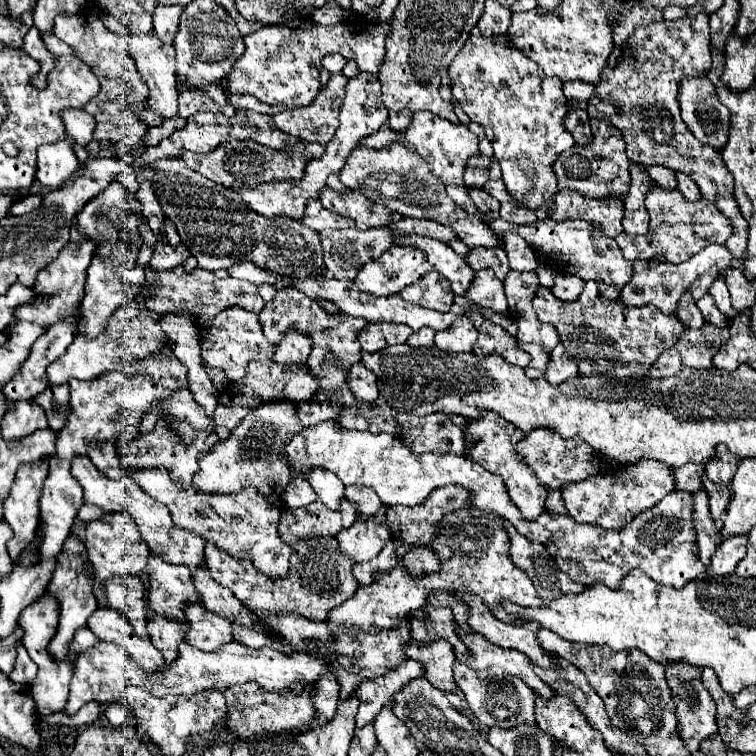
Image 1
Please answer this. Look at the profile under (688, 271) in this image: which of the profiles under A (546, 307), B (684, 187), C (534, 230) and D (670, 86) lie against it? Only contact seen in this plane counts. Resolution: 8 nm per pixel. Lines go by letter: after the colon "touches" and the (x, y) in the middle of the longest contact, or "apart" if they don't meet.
A: touches (646, 304)
B: apart
C: touches (630, 277)
D: touches (728, 249)

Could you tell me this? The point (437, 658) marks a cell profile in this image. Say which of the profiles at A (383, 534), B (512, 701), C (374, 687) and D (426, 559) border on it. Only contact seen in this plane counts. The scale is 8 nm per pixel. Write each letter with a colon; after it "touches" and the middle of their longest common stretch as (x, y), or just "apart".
A: apart
B: touches (453, 675)
C: touches (419, 660)
D: apart

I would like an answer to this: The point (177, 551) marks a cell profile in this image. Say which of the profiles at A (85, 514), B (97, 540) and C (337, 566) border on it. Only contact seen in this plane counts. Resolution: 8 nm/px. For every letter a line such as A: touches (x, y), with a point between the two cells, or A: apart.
A: touches (97, 506)
B: touches (137, 527)
C: touches (203, 551)

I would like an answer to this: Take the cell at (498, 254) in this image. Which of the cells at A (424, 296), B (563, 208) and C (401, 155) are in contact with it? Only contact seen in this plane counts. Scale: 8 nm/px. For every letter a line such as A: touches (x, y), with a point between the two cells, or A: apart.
A: apart
B: apart
C: touches (486, 246)

